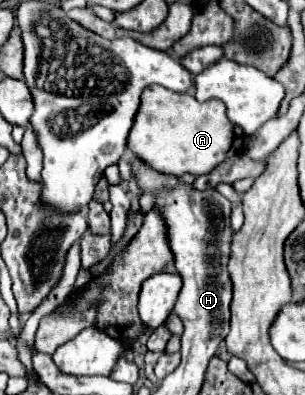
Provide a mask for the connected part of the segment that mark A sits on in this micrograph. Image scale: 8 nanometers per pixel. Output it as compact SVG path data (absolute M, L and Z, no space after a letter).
M150 85L150 89L142 93L142 105L136 113L134 129L130 131L130 137L128 137L128 147L132 149L132 153L136 157L142 157L142 161L146 161L152 169L174 173L174 175L190 173L194 177L214 171L224 159L240 153L242 146L243 137L237 137L234 133L234 125L226 117L226 105L222 105L222 101L212 99L212 101L200 103L190 93L174 93L160 85Z

